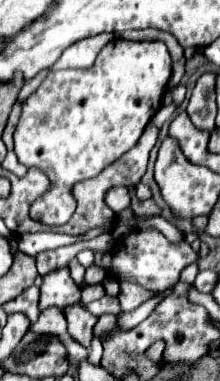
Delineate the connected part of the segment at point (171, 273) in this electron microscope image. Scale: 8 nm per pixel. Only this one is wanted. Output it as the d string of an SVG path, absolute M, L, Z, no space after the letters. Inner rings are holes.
M133 230L131 236L127 236L121 246L117 248L117 254L113 256L113 276L119 280L133 280L143 284L149 290L165 290L179 282L181 270L195 262L197 254L187 242L181 242L179 246L173 246L161 232L157 230Z

